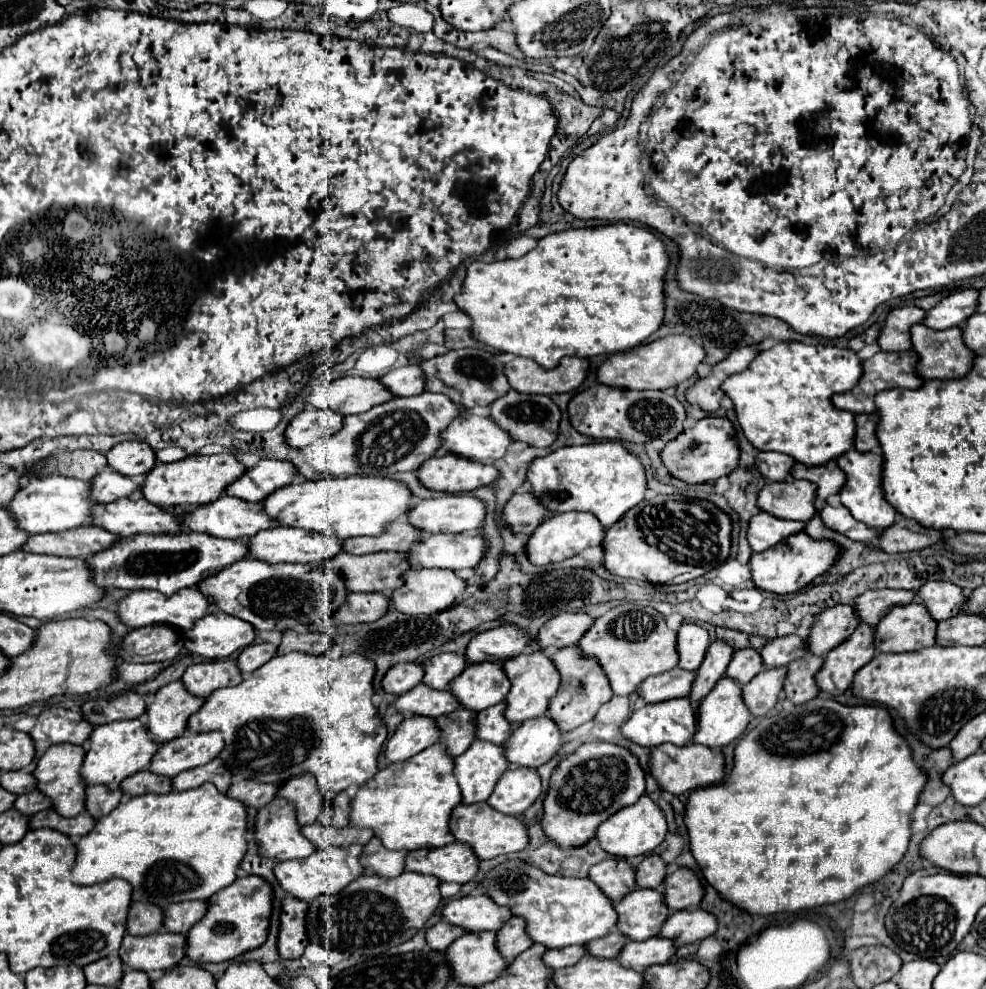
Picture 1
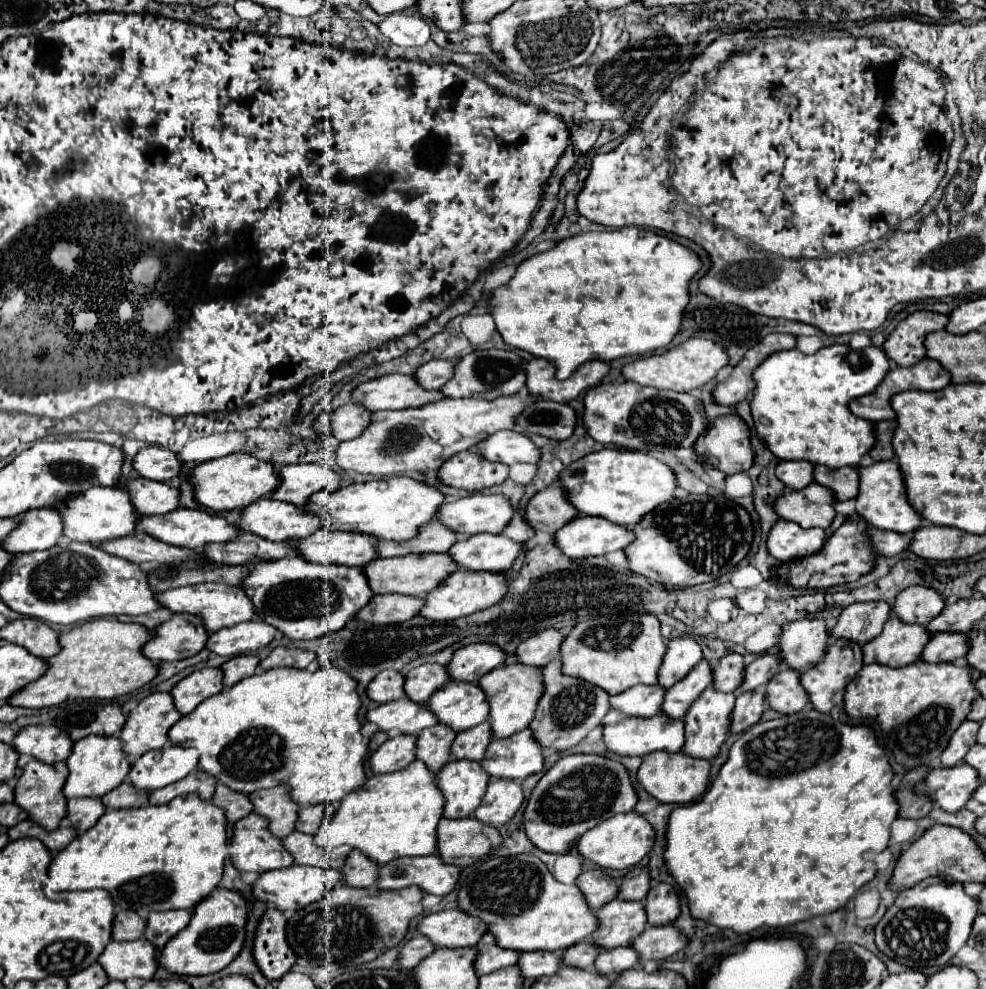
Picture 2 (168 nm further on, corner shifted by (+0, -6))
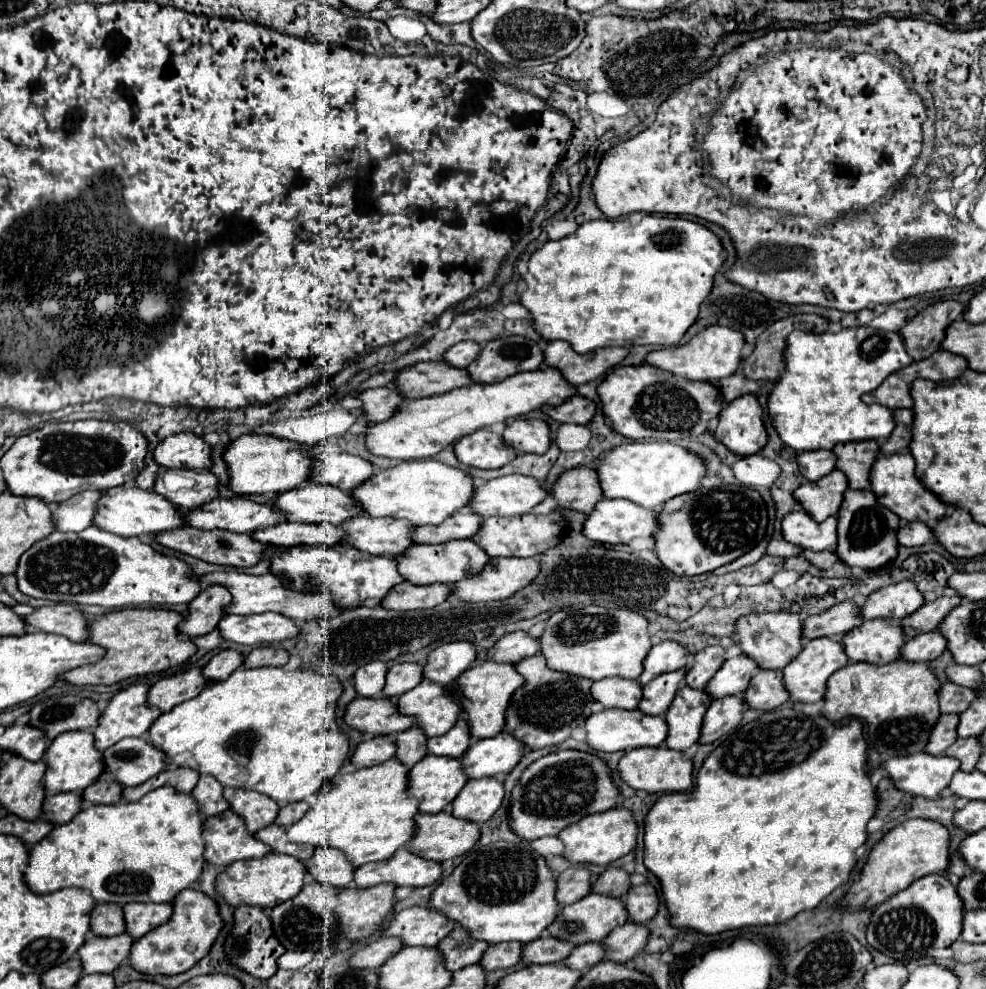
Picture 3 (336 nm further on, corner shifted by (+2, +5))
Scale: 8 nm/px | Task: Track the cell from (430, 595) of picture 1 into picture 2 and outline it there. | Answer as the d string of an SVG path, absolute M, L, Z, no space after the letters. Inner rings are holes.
M460 569L454 575L450 575L446 579L446 583L442 583L440 587L436 587L434 591L430 591L426 595L426 605L422 607L420 615L426 619L458 619L458 617L466 617L472 615L476 611L488 609L494 603L498 603L506 591L508 591L510 581L506 579L504 573L490 573L490 571L468 571L468 569Z

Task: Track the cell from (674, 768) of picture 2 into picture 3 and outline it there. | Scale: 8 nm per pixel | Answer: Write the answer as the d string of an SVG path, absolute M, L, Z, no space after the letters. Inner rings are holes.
M644 746L644 748L634 748L624 754L624 758L618 764L622 780L636 788L636 790L646 790L646 792L688 792L694 782L692 782L692 760L684 756L684 752L670 750L666 746Z

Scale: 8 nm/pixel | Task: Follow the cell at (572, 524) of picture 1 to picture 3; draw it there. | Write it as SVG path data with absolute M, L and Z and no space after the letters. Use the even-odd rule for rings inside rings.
M602 498L586 518L582 534L602 544L626 544L632 538L650 538L656 530L656 510L644 510L630 500Z

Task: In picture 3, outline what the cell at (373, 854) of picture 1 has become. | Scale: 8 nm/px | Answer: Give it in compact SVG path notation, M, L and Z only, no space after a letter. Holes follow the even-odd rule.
M316 848L316 854L306 862L306 868L318 882L332 886L350 886L356 872L350 860L344 858L344 852L336 848Z

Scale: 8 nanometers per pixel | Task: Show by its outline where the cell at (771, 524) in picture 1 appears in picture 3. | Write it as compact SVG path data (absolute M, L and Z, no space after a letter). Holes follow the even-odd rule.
M796 510L784 516L782 536L802 550L834 550L836 548L836 518L814 522L806 512Z

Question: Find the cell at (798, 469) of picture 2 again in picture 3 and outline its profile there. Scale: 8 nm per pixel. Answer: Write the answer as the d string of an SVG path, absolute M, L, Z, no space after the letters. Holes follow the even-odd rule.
M820 450L800 452L796 456L796 464L800 468L800 474L806 480L816 482L816 480L820 480L822 476L826 476L826 474L830 474L834 470L836 458L834 458L832 452L820 452Z

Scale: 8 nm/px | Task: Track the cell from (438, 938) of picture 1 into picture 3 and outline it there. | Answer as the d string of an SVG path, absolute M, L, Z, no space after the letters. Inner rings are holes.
M382 936L376 942L368 944L366 948L358 950L352 958L350 958L350 966L352 968L380 968L392 954L398 954L404 948L404 942L396 936Z

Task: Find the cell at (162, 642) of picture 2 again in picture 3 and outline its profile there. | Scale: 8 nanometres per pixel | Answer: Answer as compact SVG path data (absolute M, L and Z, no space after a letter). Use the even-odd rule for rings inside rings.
M204 588L184 612L182 622L178 624L178 632L184 638L196 638L212 632L218 620L224 616L224 604L228 602L228 592L222 588Z

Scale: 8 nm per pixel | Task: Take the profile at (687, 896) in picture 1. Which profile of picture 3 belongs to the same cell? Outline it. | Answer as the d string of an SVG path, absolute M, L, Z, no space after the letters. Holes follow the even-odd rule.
M644 882L640 886L632 886L626 896L628 914L638 924L644 924L650 918L654 918L658 912L658 904L660 904L658 892L650 882Z

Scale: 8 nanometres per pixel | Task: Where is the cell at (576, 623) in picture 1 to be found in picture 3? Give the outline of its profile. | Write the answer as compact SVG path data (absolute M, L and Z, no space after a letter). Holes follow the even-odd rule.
M510 632L502 636L494 646L496 662L516 664L528 656L540 654L540 638L532 638L528 632Z

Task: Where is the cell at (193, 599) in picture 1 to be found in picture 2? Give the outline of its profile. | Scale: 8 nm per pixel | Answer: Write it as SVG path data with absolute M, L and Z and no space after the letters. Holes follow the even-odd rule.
M200 583L200 585L188 585L180 589L170 589L164 593L158 593L156 599L170 611L174 613L192 613L200 615L204 619L204 625L208 633L214 633L222 627L232 627L242 621L252 621L256 617L254 613L254 603L250 603L250 597L242 587L226 585L226 583Z

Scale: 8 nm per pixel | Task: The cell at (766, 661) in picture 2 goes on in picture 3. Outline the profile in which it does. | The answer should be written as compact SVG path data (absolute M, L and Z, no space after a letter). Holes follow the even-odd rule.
M734 656L724 662L724 666L716 672L714 680L708 682L706 690L714 698L730 696L730 694L740 694L744 688L748 688L748 680L758 672L758 666L750 656Z

